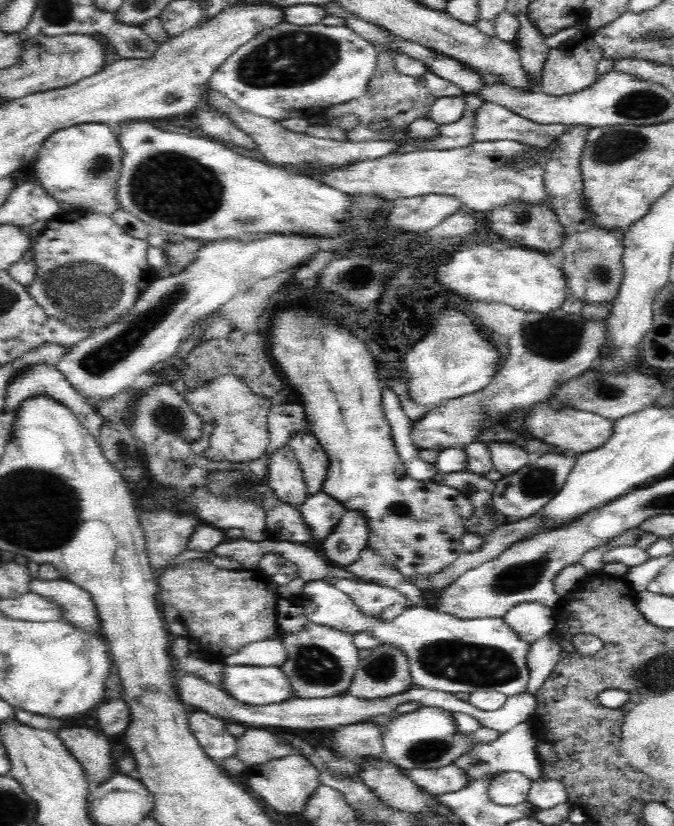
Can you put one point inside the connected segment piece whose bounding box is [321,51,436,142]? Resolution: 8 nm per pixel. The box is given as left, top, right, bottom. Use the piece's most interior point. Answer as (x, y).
(391, 95)

